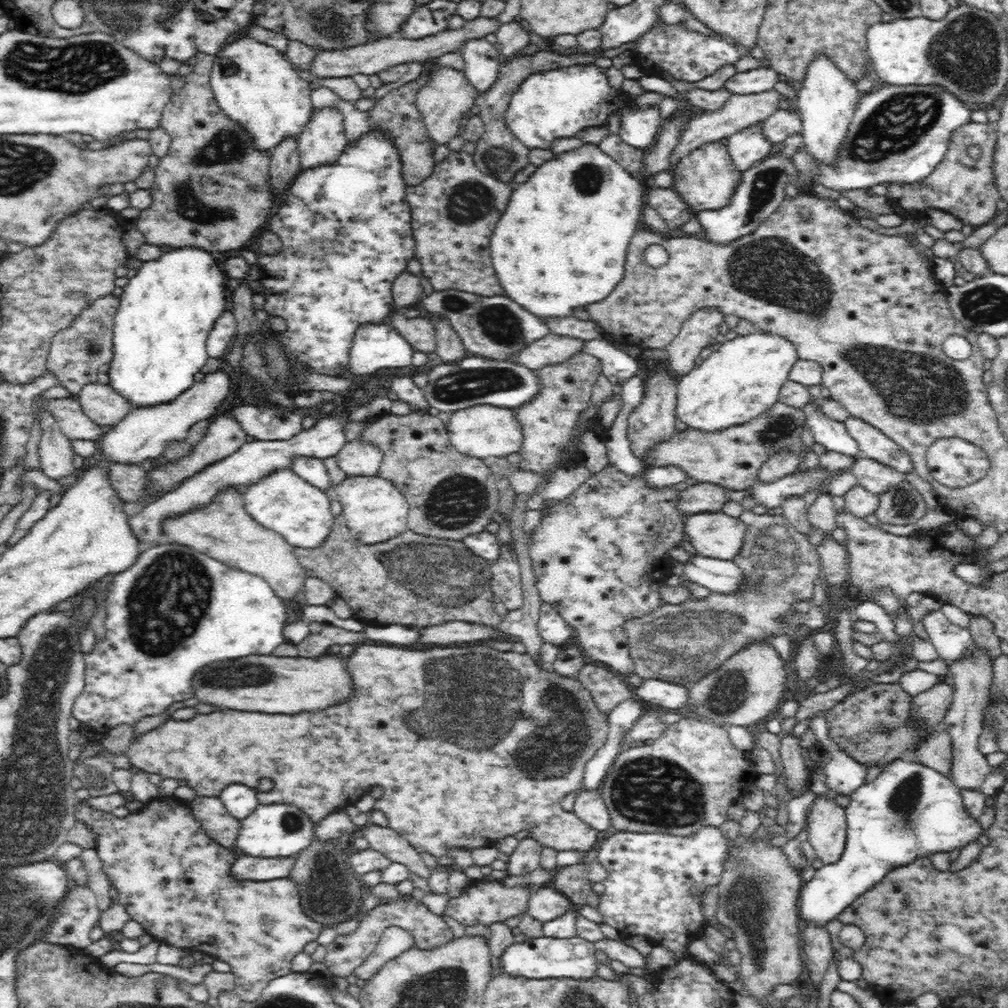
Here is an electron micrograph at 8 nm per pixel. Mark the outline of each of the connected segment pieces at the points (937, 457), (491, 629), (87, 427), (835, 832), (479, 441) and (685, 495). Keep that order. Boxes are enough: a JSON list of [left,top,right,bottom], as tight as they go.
[[926,437,989,489],[420,621,508,644],[41,398,103,441],[807,797,847,865],[447,404,524,458],[678,483,730,515]]

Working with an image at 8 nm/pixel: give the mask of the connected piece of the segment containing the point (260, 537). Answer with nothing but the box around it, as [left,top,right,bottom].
[162,487,305,598]

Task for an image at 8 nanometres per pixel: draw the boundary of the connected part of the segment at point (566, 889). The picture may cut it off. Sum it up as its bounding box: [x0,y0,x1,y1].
[549,862,601,908]

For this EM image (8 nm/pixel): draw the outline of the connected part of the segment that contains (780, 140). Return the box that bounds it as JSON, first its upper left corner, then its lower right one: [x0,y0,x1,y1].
[763,103,801,145]

